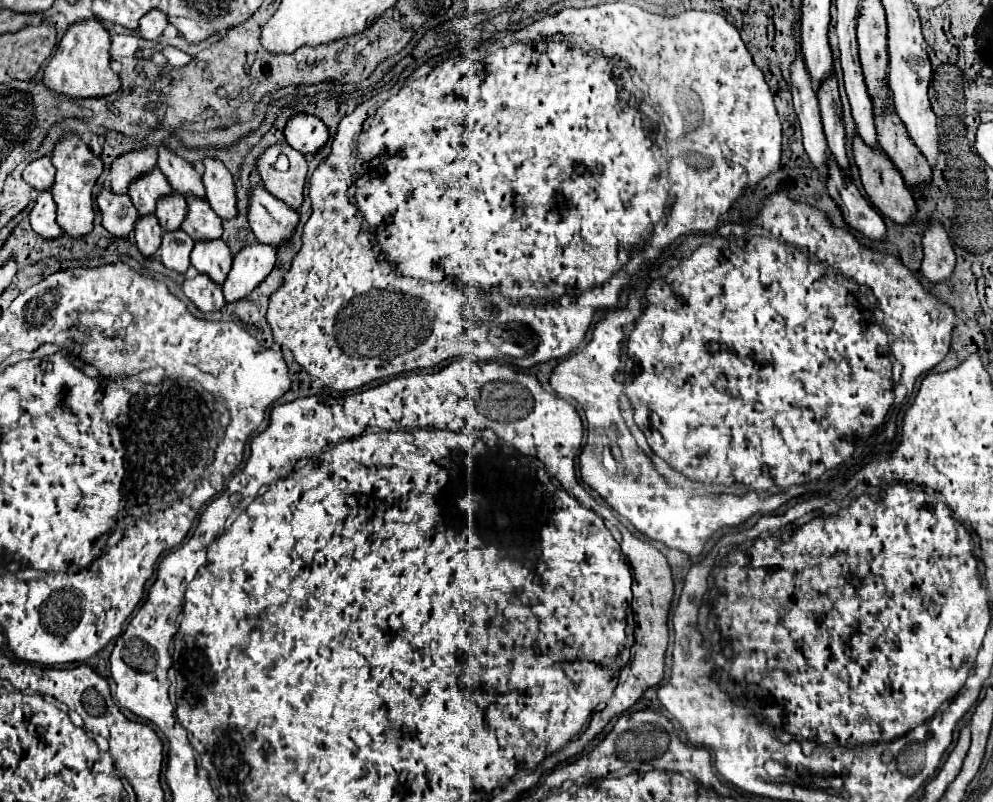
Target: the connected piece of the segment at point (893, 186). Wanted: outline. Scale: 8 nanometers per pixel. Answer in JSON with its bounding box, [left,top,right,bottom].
[853,134,915,224]

